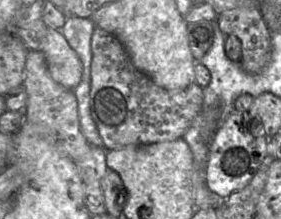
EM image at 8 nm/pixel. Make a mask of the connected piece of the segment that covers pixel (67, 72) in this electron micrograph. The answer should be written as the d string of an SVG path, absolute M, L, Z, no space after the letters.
M47 27L41 52L52 79L69 90L75 90L82 77L82 62L60 30Z

